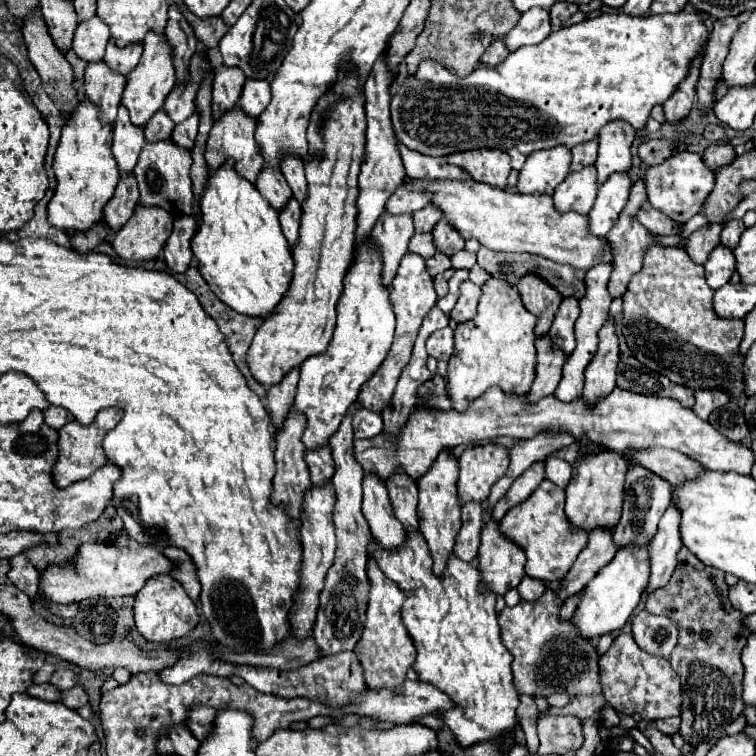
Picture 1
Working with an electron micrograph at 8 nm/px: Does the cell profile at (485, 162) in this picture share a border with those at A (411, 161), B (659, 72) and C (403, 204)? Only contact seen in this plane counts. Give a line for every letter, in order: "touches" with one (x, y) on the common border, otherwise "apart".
A: touches (471, 175)
B: touches (475, 149)
C: apart

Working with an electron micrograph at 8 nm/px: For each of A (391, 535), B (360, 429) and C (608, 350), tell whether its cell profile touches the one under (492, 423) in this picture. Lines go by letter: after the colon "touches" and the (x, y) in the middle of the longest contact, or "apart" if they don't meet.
A: touches (375, 473)
B: touches (369, 437)
C: touches (597, 398)

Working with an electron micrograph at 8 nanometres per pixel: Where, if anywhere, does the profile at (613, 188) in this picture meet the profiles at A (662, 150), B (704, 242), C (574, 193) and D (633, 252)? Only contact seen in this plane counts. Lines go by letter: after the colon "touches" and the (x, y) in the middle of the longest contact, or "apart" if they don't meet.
A: apart
B: apart
C: touches (594, 200)
D: touches (621, 211)

